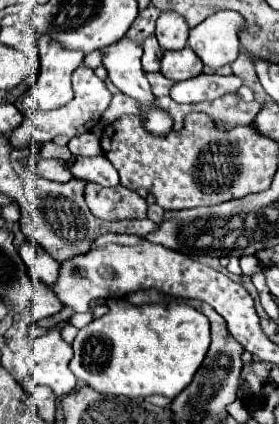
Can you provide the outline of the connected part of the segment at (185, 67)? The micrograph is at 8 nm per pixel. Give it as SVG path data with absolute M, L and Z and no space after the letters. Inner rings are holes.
M188 47L180 51L164 51L164 57L160 61L160 73L172 81L186 81L202 73L202 61Z

